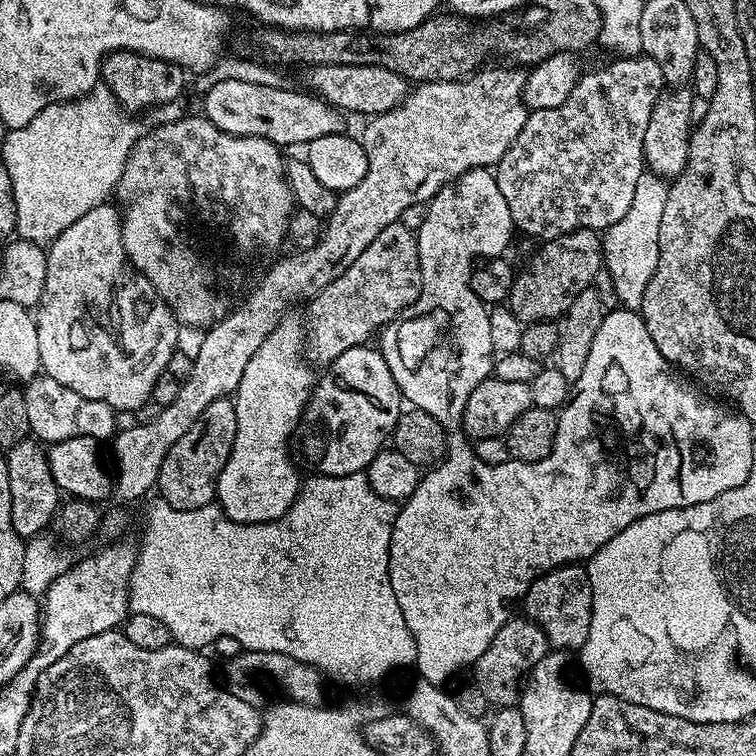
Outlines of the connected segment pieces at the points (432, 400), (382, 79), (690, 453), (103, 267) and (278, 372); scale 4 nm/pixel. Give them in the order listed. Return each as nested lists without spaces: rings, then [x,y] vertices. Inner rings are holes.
[[[475,168],[442,186],[427,206],[426,222],[422,222],[420,231],[416,233],[422,270],[420,297],[405,312],[399,312],[379,333],[378,351],[386,358],[390,374],[394,374],[401,397],[407,403],[409,400],[412,408],[423,408],[436,418],[444,428],[447,442],[456,442],[456,438],[463,438],[466,433],[462,427],[461,401],[456,401],[452,396],[466,398],[472,393],[474,386],[489,375],[489,365],[494,360],[490,346],[489,309],[472,289],[475,260],[479,256],[503,257],[512,240],[514,225],[510,218],[510,206],[506,206],[506,198],[502,198],[502,190],[498,190],[495,175],[487,168]]]
[[[318,66],[307,69],[304,80],[315,95],[344,114],[357,112],[363,118],[380,116],[403,103],[410,91],[409,81],[382,66]]]
[[[619,310],[605,315],[601,324],[598,342],[590,346],[590,356],[586,361],[585,372],[575,382],[574,394],[569,395],[568,403],[558,412],[558,427],[552,453],[538,462],[522,462],[509,459],[498,471],[496,476],[488,476],[488,496],[484,492],[472,492],[472,484],[464,484],[464,492],[436,492],[436,484],[428,480],[428,484],[416,487],[420,496],[411,496],[408,501],[399,505],[398,511],[404,515],[404,520],[392,523],[392,589],[394,598],[402,606],[402,618],[408,620],[408,629],[416,643],[415,670],[421,672],[423,679],[430,684],[447,685],[448,676],[456,672],[456,668],[473,667],[474,661],[494,638],[492,624],[504,624],[506,614],[512,608],[512,603],[519,601],[526,594],[526,590],[536,580],[537,575],[545,571],[544,556],[560,556],[556,558],[572,558],[576,552],[576,512],[572,507],[576,504],[576,492],[584,488],[584,480],[580,476],[572,476],[576,472],[576,460],[585,456],[592,460],[596,468],[604,468],[600,472],[600,516],[592,520],[592,528],[596,533],[592,536],[593,549],[602,547],[616,532],[626,530],[640,516],[658,514],[664,508],[685,508],[701,504],[704,500],[718,498],[722,492],[730,490],[735,484],[746,482],[750,474],[750,466],[754,463],[752,456],[752,428],[753,421],[744,419],[735,411],[727,412],[720,404],[711,404],[704,396],[696,396],[692,388],[680,388],[679,371],[667,363],[663,356],[657,353],[654,342],[648,339],[646,322],[643,316],[633,314],[628,310]]]
[[[105,202],[99,204],[94,210],[82,214],[82,218],[78,218],[78,222],[74,222],[74,226],[66,226],[66,230],[62,230],[62,234],[58,234],[58,238],[47,245],[46,286],[42,286],[42,296],[35,309],[34,317],[38,332],[38,349],[41,354],[40,367],[43,375],[54,378],[54,382],[62,382],[62,386],[74,390],[74,394],[82,394],[82,398],[106,402],[106,406],[123,414],[123,412],[132,412],[135,408],[142,407],[144,403],[147,405],[151,401],[154,382],[157,381],[160,374],[167,372],[167,363],[170,362],[171,355],[176,352],[176,339],[181,325],[171,308],[154,290],[152,283],[129,264],[120,233],[122,216],[115,207],[112,209],[110,205],[111,203]]]
[[[289,314],[284,321],[273,330],[270,338],[258,346],[258,354],[250,358],[246,371],[242,374],[242,382],[236,387],[234,403],[238,430],[234,434],[234,446],[230,450],[230,458],[226,458],[226,466],[216,479],[215,503],[224,511],[228,519],[236,524],[265,524],[277,520],[288,512],[296,501],[296,496],[302,487],[302,476],[296,473],[296,464],[287,452],[288,439],[293,439],[298,425],[304,415],[304,408],[312,399],[314,387],[313,365],[298,354],[303,349],[306,328],[296,314]]]

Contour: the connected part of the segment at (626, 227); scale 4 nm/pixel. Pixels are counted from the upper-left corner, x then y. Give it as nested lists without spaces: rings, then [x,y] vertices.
[[[645,171],[634,186],[634,202],[630,210],[614,226],[606,229],[602,236],[602,258],[608,279],[612,283],[613,295],[630,310],[639,309],[645,288],[653,277],[658,264],[658,230],[662,226],[662,210],[666,207],[668,184],[665,177]]]

